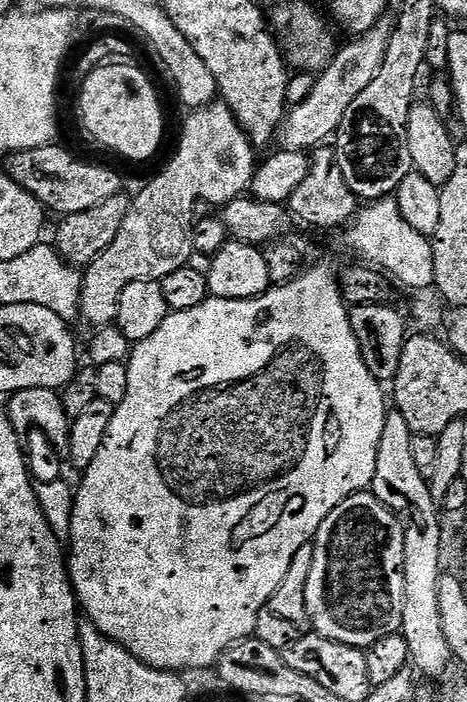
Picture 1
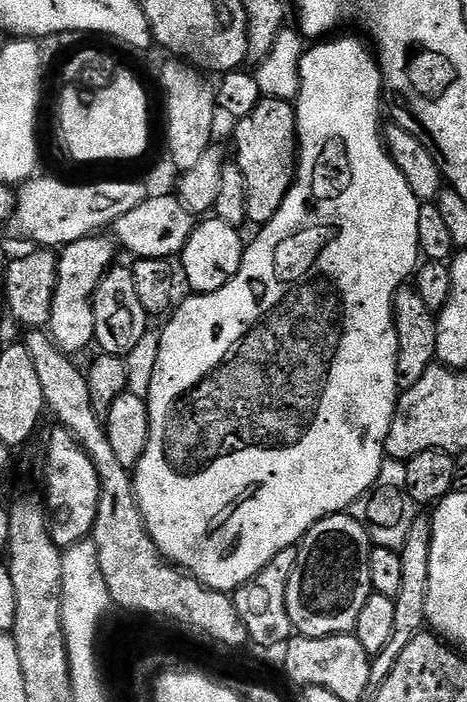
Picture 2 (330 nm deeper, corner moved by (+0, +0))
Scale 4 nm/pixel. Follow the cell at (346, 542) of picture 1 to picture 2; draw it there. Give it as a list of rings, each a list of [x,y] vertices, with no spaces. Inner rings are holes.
[[[352,514],[328,516],[324,520],[319,520],[304,535],[298,545],[298,566],[294,566],[294,574],[290,574],[290,586],[286,594],[290,622],[299,635],[314,638],[342,636],[355,629],[358,614],[362,614],[362,606],[366,606],[366,598],[370,598],[373,593],[370,582],[370,554],[373,547],[367,530]]]

